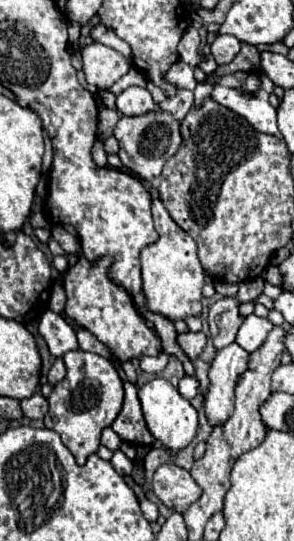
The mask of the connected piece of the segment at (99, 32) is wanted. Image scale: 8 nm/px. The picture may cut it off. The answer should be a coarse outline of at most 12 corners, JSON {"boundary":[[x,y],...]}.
{"boundary":[[99,25],[91,37],[133,61],[131,47],[113,29]]}

